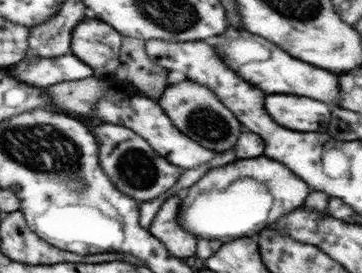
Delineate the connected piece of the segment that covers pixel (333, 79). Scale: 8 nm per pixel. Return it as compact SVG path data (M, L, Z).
M229 26L226 32L206 40L218 48L224 62L232 66L242 78L248 78L254 86L260 86L266 94L300 94L308 98L320 98L320 102L334 106L340 98L340 83L338 77L329 70L314 66L313 64L298 60L290 56L278 45L248 32Z

